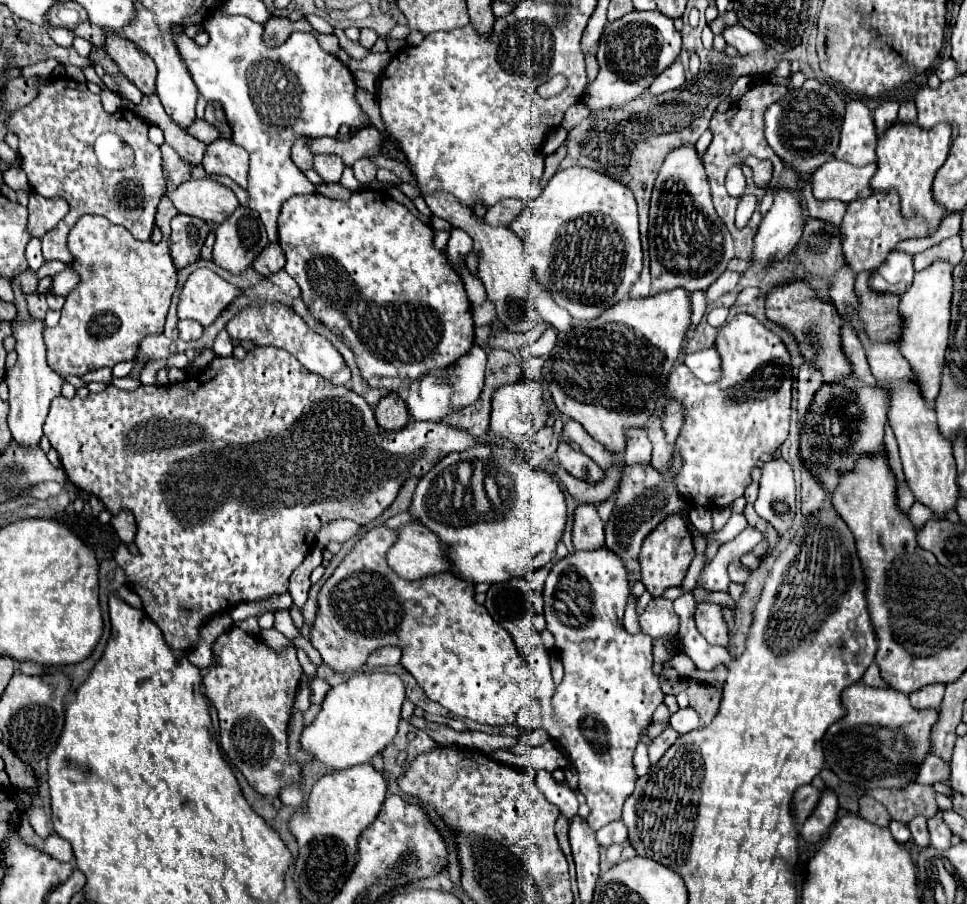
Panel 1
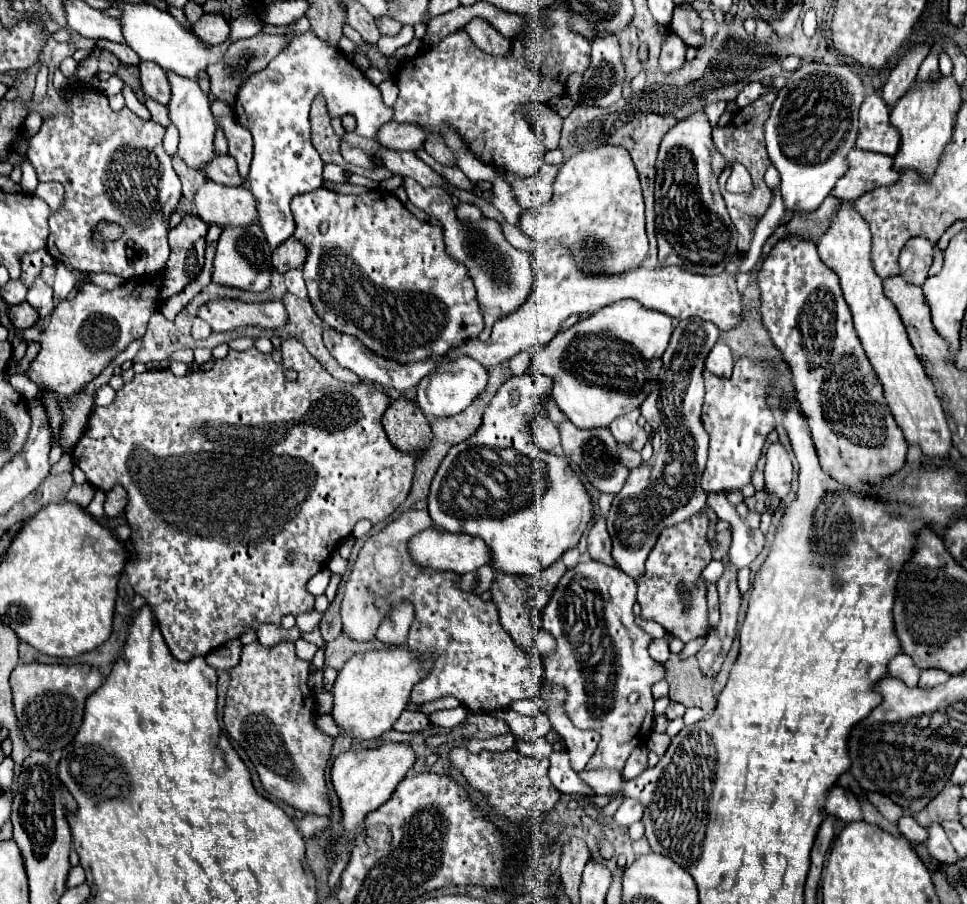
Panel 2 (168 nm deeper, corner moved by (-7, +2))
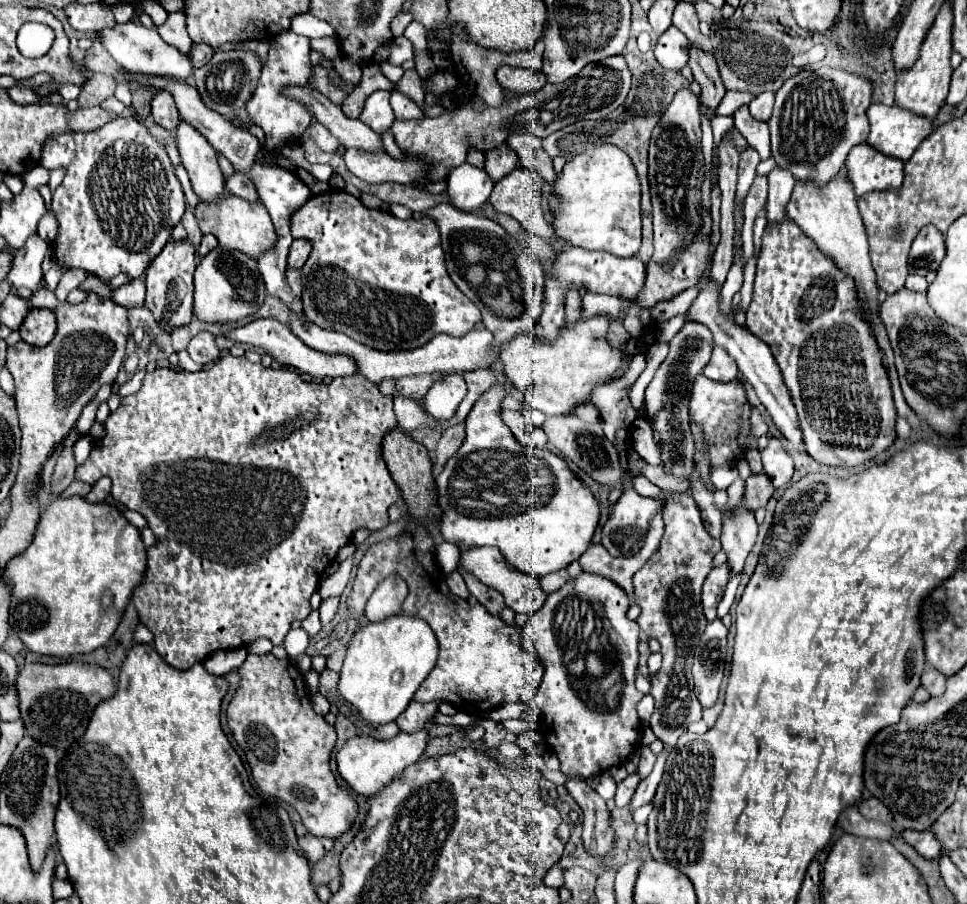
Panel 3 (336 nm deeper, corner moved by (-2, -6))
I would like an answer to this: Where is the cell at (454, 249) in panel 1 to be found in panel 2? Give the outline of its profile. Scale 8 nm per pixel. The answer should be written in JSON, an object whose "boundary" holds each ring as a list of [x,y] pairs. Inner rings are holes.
{"boundary":[[[458,202],[456,204],[456,214],[460,216],[462,222],[472,222],[474,224],[482,216],[482,210],[480,210],[480,206],[476,206],[472,202]]]}

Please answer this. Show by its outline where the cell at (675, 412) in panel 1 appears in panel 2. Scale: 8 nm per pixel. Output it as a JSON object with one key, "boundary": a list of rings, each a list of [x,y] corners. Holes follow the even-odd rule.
{"boundary":[[[686,318],[680,320],[672,332],[670,344],[662,356],[662,370],[658,374],[658,380],[648,394],[648,398],[642,402],[640,410],[646,422],[654,428],[654,456],[650,462],[644,462],[642,466],[630,470],[630,476],[624,484],[624,488],[614,496],[612,508],[608,512],[608,532],[612,534],[614,550],[612,556],[616,564],[632,578],[638,578],[644,572],[644,562],[656,544],[660,532],[666,526],[672,526],[676,522],[682,522],[684,518],[700,512],[706,506],[706,492],[700,486],[700,478],[706,466],[708,458],[708,434],[700,422],[700,410],[702,410],[702,400],[704,400],[704,362],[712,346],[718,342],[720,330],[712,326],[712,322],[704,322],[702,318]]]}

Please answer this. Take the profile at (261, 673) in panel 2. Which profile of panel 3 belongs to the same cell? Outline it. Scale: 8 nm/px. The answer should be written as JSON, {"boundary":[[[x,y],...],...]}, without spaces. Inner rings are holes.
{"boundary":[[[249,654],[237,672],[239,672],[241,684],[233,700],[229,702],[227,724],[235,736],[235,742],[245,752],[255,784],[265,796],[279,798],[295,806],[309,834],[339,838],[343,832],[351,828],[357,816],[357,802],[343,788],[339,788],[335,776],[331,774],[329,756],[335,746],[337,734],[335,734],[335,728],[329,726],[325,718],[313,710],[301,672],[289,660],[279,660],[273,654],[263,654],[263,656]]]}

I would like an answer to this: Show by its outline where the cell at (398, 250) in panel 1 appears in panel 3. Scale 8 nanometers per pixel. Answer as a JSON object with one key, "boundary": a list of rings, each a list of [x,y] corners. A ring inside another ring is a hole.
{"boundary":[[[329,190],[313,194],[291,214],[291,236],[293,240],[307,238],[313,244],[305,266],[301,268],[301,282],[305,282],[301,298],[303,314],[321,328],[343,332],[381,352],[395,352],[415,350],[437,334],[459,338],[471,332],[475,322],[481,320],[479,308],[451,282],[445,268],[439,230],[427,216],[421,220],[399,220],[387,210],[367,208],[357,196],[351,196],[345,190]]]}

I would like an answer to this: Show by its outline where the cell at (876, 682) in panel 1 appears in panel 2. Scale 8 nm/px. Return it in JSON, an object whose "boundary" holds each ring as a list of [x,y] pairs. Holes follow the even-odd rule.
{"boundary":[[[898,654],[898,656],[890,662],[890,676],[904,680],[908,686],[916,686],[916,684],[918,684],[918,678],[920,678],[920,670],[918,670],[918,666],[912,662],[910,656]]]}

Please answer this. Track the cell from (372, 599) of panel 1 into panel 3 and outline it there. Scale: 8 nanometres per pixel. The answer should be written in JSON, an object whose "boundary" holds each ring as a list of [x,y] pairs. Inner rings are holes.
{"boundary":[[[415,524],[401,534],[401,538],[381,540],[365,552],[347,600],[349,616],[357,620],[357,630],[365,626],[365,604],[375,584],[391,574],[399,574],[409,586],[405,614],[423,618],[439,640],[437,666],[415,692],[417,702],[451,702],[457,710],[471,714],[487,714],[507,702],[533,704],[543,678],[543,664],[537,652],[523,648],[519,628],[507,626],[501,618],[491,616],[481,604],[469,606],[467,600],[449,592],[443,572],[435,562],[435,546],[437,542],[431,530],[423,524]]]}

